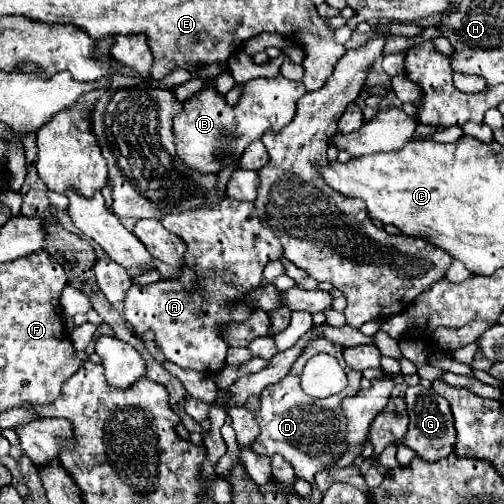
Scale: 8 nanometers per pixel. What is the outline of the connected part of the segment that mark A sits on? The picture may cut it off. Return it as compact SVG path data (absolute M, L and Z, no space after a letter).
M223 198L211 208L203 206L195 210L183 210L179 214L165 214L161 224L169 232L181 236L181 240L187 244L187 256L181 266L181 276L177 280L159 280L149 286L131 286L125 298L125 310L123 310L125 320L133 326L135 334L139 336L145 330L153 330L155 342L159 344L163 356L169 362L181 368L213 376L223 368L225 354L229 348L219 334L221 326L225 322L241 322L251 314L251 308L237 300L241 300L247 292L251 292L261 284L263 280L261 272L265 264L277 260L283 254L283 248L275 238L275 234L259 222L259 216L251 202L237 202Z

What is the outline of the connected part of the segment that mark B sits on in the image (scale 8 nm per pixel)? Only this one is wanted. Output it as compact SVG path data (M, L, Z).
M281 74L275 78L253 78L239 84L241 96L235 106L229 106L225 96L205 84L189 100L183 102L183 110L173 118L175 150L177 156L199 174L219 174L229 164L237 162L245 148L261 140L269 130L279 132L295 116L295 104L305 94L303 82L287 80Z

